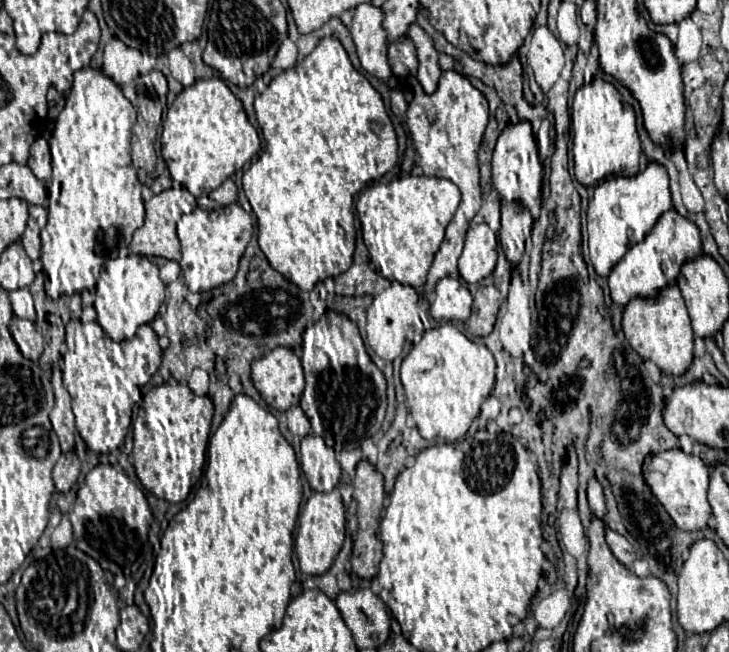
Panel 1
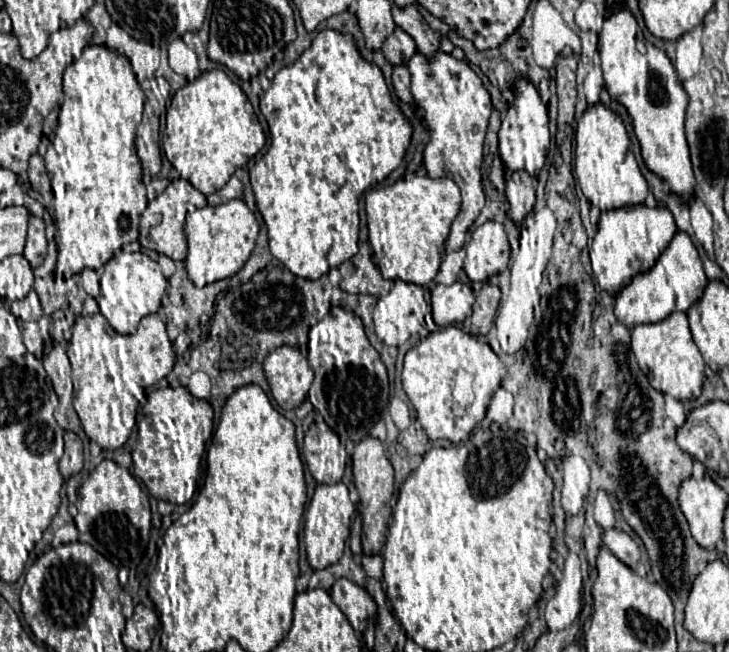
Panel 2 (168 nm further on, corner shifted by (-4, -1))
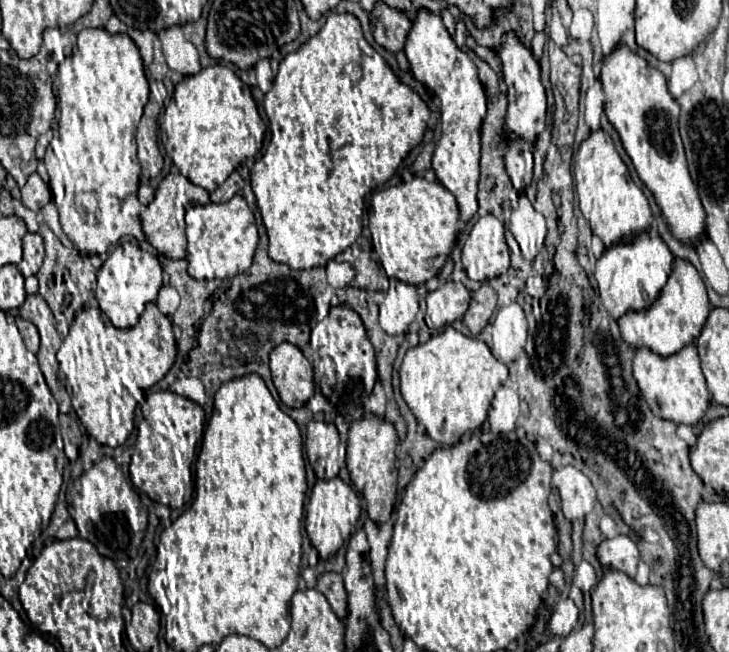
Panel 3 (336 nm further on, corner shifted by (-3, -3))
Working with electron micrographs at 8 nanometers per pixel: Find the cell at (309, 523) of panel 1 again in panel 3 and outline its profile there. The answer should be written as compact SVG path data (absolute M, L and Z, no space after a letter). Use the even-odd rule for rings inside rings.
M339 477L315 483L309 503L305 507L305 529L309 533L313 547L319 551L321 559L329 559L337 553L337 549L349 537L351 529L357 525L359 515L361 515L361 507L359 507L357 493Z

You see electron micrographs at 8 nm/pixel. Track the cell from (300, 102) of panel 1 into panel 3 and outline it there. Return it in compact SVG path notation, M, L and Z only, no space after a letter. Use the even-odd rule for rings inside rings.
M331 13L315 37L311 37L307 43L303 43L297 51L283 57L283 61L279 63L277 77L273 81L273 89L265 95L263 105L265 105L265 113L267 113L269 125L271 125L271 143L265 149L263 157L259 161L255 161L255 165L251 169L251 187L257 197L257 207L261 211L263 225L269 235L269 257L277 263L289 265L293 269L325 267L327 261L331 261L335 255L339 255L349 245L353 245L355 239L361 235L361 215L363 215L365 195L369 191L373 191L375 187L383 185L385 181L389 181L391 175L395 173L395 169L407 157L407 153L423 141L427 121L431 115L429 107L409 85L405 85L393 73L393 69L387 65L387 61L365 41L359 19L349 13Z

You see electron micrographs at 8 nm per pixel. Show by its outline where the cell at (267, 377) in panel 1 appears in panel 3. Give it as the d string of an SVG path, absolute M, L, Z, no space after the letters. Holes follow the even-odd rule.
M281 343L271 353L271 375L287 407L303 407L315 393L313 367L299 347Z

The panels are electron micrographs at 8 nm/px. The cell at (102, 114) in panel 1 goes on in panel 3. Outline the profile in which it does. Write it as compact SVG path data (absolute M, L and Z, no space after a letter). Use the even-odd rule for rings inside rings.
M83 29L77 35L77 51L59 65L57 85L57 127L53 141L49 143L44 163L49 171L49 188L53 202L61 215L61 227L65 235L75 243L79 251L89 255L107 253L111 243L117 243L123 235L131 235L137 241L145 241L141 229L137 201L139 187L139 161L135 131L149 99L149 85L145 79L143 59L139 47L125 33L109 33L107 29Z

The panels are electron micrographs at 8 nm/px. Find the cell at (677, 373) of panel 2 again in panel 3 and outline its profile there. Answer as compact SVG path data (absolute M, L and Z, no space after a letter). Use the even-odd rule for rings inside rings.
M695 345L681 349L671 357L659 357L649 349L637 349L633 361L633 377L653 415L673 421L675 425L697 425L711 403L711 395L699 367L699 355Z

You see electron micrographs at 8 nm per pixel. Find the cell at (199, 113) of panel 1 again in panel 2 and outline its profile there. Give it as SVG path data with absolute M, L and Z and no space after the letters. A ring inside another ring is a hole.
M222 69L206 71L196 81L178 89L166 113L164 153L178 175L204 195L222 189L234 171L244 167L264 143L262 127L248 97Z

